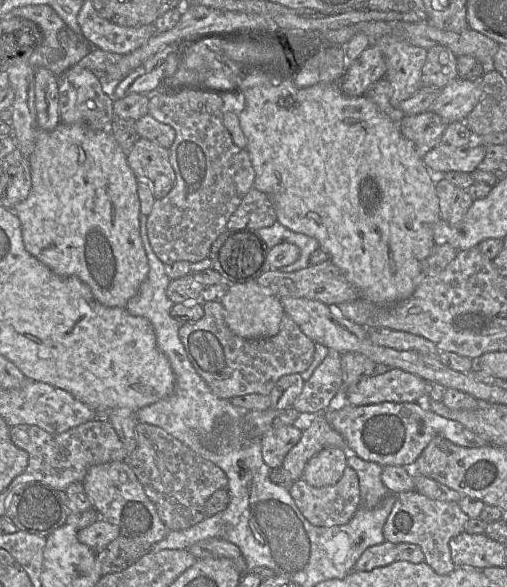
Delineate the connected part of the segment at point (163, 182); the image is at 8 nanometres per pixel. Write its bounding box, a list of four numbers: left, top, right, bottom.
[127,138,175,199]

